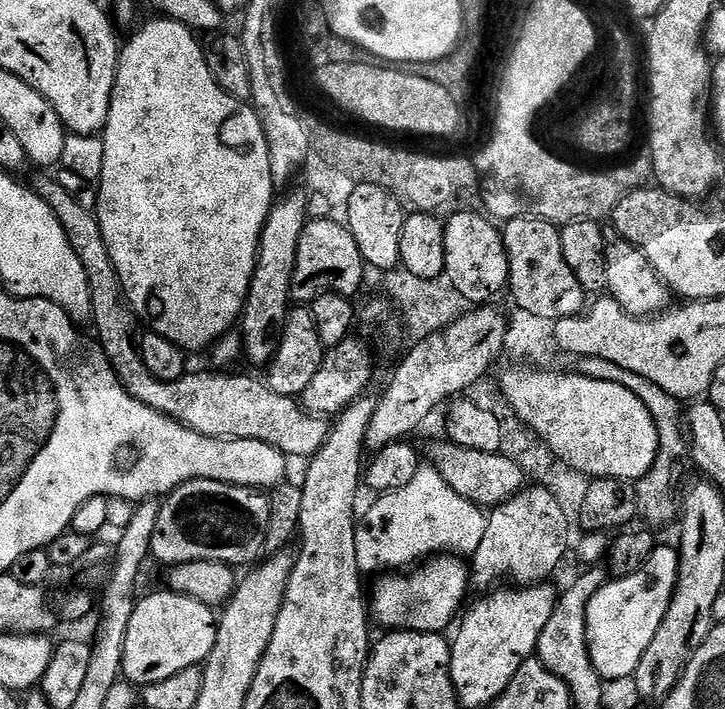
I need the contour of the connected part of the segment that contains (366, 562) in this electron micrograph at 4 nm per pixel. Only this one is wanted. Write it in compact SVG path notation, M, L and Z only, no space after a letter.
M431 466L420 467L401 488L385 491L383 495L377 504L369 506L364 521L355 525L356 562L365 573L404 570L436 553L471 554L482 542L482 534L486 534L485 509L462 498Z

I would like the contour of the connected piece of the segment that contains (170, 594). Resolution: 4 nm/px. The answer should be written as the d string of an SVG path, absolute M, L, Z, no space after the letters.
M163 590L135 601L135 608L122 632L124 672L133 685L158 683L199 665L211 654L217 617L209 605L179 592Z

